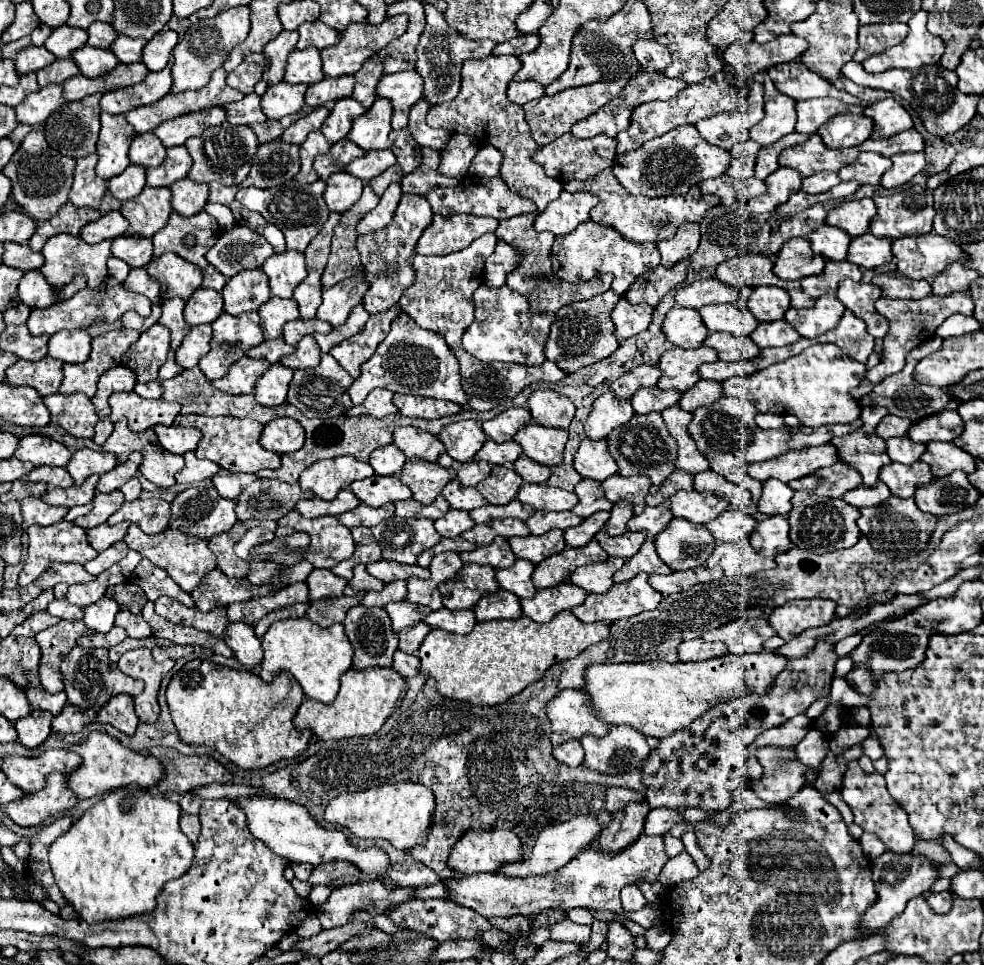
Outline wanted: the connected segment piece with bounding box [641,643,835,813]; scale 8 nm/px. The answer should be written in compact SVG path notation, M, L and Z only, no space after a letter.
M817 643L807 657L789 663L789 667L777 675L775 687L763 697L749 695L725 701L715 709L709 709L703 717L699 717L699 721L693 721L691 727L663 739L641 767L645 775L643 781L647 785L647 803L651 807L667 809L699 807L709 813L727 809L733 803L733 791L751 785L751 777L745 773L747 745L765 729L785 723L787 719L803 713L815 699L827 695L833 669L833 645Z

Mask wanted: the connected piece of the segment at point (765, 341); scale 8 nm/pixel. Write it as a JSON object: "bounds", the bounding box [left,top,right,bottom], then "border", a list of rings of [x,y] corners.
{"bounds":[751,321,799,347],"border":[[[775,321],[775,323],[759,323],[759,327],[751,333],[751,339],[761,347],[783,347],[799,341],[799,333],[787,325],[787,321]]]}

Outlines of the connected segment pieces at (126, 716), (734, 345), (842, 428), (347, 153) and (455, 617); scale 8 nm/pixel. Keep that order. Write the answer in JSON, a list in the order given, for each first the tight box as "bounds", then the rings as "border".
[{"bounds":[95,695,139,735],"border":[[[129,695],[111,697],[111,701],[107,701],[107,705],[101,707],[95,721],[109,723],[115,729],[119,729],[121,733],[133,735],[139,725],[139,717],[133,711],[133,697],[129,697]]]},{"bounds":[705,333,759,361],"border":[[[713,333],[705,339],[707,347],[713,347],[723,361],[745,361],[759,355],[759,347],[749,337],[735,337],[731,333]]]},{"bounds":[689,395,862,501],"border":[[[723,395],[713,405],[695,409],[693,421],[689,423],[689,435],[697,443],[703,457],[707,457],[711,469],[715,473],[723,475],[725,479],[749,489],[751,495],[753,495],[753,501],[761,499],[763,485],[761,485],[761,481],[755,481],[753,477],[749,477],[749,473],[747,473],[749,463],[753,463],[753,461],[769,461],[769,459],[783,457],[783,455],[787,455],[791,451],[801,451],[801,449],[807,449],[807,447],[825,445],[833,437],[852,433],[862,425],[861,419],[855,420],[851,425],[825,425],[825,427],[815,429],[811,435],[803,435],[799,431],[789,431],[791,427],[783,427],[779,431],[765,431],[765,429],[759,429],[755,425],[755,415],[757,413],[759,411],[755,409],[755,405],[751,401],[743,401],[739,397],[725,397]]]},{"bounds":[313,139,363,181],"border":[[[341,139],[341,141],[337,141],[337,143],[331,145],[329,153],[319,155],[319,157],[315,159],[313,169],[317,171],[319,179],[327,181],[333,173],[345,171],[347,165],[349,165],[353,159],[361,157],[361,155],[363,155],[363,151],[361,151],[355,143],[351,143],[349,139]]]},{"bounds":[425,609,477,635],"border":[[[439,609],[439,611],[431,611],[425,617],[427,625],[431,625],[433,629],[445,629],[457,635],[467,635],[471,633],[471,629],[475,627],[477,619],[473,615],[473,611],[451,611],[451,609]]]}]

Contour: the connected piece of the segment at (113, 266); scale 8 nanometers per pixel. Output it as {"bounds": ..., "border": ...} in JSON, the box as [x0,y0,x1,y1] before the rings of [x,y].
{"bounds":[107,257,129,281],"border":[[[109,257],[107,269],[109,269],[109,275],[115,277],[117,281],[125,281],[129,275],[129,265],[125,261],[119,261],[117,257]]]}

